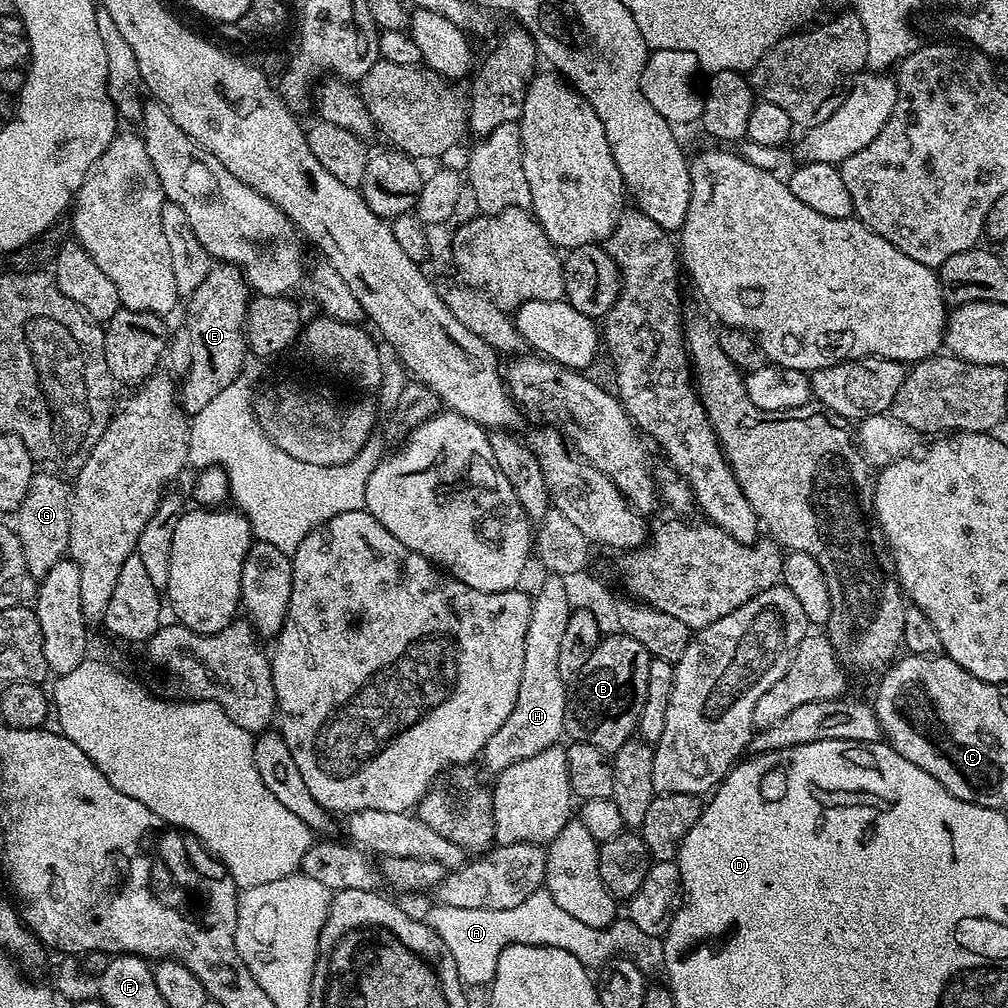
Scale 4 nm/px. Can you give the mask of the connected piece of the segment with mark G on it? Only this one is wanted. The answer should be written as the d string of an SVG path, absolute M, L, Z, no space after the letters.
M52 470L40 471L33 475L30 490L26 490L26 498L22 498L22 506L14 513L16 519L14 531L20 540L22 554L26 558L29 577L32 578L43 578L50 570L50 566L65 559L70 542L72 488L69 481L67 484L60 477L63 475Z

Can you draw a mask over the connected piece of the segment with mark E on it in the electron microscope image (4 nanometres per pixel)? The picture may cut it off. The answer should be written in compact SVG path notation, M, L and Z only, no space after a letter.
M223 262L213 263L202 286L186 297L186 325L190 330L192 359L178 388L178 399L185 413L200 412L202 406L206 406L206 402L218 394L218 390L226 390L226 386L230 386L230 382L245 371L244 359L250 356L244 330L249 299L250 289L244 273L233 264Z

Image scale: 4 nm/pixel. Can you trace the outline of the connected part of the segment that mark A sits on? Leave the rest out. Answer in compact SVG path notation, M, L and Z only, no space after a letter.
M539 890L530 894L524 902L510 909L466 909L439 902L426 915L426 922L446 942L446 950L458 966L458 974L465 985L491 985L498 954L507 944L533 944L534 946L554 946L566 950L578 958L589 970L599 970L617 956L627 956L635 960L636 965L646 974L660 972L664 967L664 942L661 937L649 937L641 927L629 918L617 918L604 928L586 926L566 914L549 892Z

